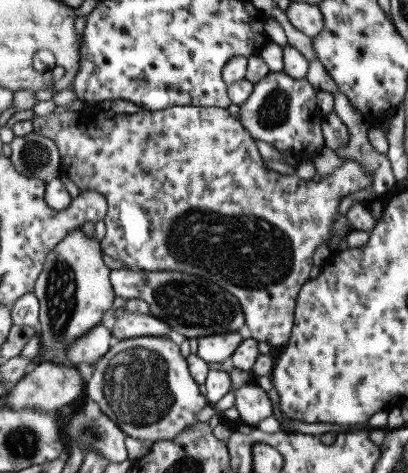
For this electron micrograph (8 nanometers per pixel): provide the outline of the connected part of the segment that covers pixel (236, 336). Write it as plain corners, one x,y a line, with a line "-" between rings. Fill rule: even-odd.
238,331
198,337
195,355
206,364
209,362
229,362
230,355
241,340
242,336

